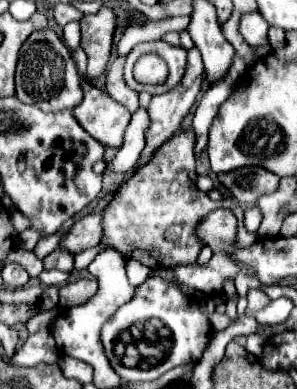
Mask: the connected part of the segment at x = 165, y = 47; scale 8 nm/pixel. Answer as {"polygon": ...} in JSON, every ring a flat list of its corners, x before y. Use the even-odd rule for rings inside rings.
{"polygon":[[152,41,152,43,140,43,130,51,130,55,126,57,126,63,124,63,124,81,128,81,128,87,132,87,138,93,148,91,150,95,162,95,162,93,168,93,180,85,184,71,186,71,186,49,184,47,170,45,166,41],[144,53,158,53,168,63,170,75,168,75,164,85,142,85,134,79,132,67,134,67,136,59]]}

